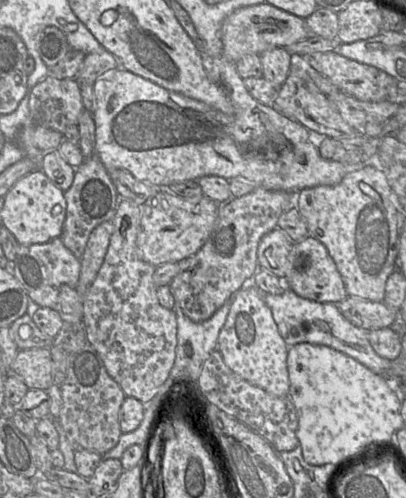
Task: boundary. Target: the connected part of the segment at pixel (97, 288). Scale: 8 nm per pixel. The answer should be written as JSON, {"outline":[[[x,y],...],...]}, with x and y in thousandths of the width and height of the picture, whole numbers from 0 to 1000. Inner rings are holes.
{"outline":[[[298,398],[273,442],[278,466],[254,530],[204,598],[204,647],[212,679],[241,707],[266,751],[293,771],[308,795],[345,807],[367,807],[411,763],[426,737],[436,695],[436,647],[431,629],[392,610],[377,564],[379,534],[347,520],[337,476],[350,414],[328,402]]]}

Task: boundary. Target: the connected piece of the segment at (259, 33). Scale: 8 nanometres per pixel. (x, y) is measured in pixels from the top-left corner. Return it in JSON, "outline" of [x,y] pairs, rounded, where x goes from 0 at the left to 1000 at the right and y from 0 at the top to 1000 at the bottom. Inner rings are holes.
{"outline":[[[658,4],[594,14],[567,28],[547,52],[549,110],[581,127],[603,110],[643,108],[650,102],[707,94],[773,70],[751,38],[687,18]]]}

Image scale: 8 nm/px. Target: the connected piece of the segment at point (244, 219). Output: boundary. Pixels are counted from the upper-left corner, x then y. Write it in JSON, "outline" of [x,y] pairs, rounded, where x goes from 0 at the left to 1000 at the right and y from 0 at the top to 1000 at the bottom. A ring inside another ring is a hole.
{"outline":[[[633,373],[601,394],[539,410],[517,476],[485,508],[438,526],[441,546],[416,570],[433,612],[461,639],[480,649],[512,643],[621,562],[638,540],[633,504],[643,478],[682,456],[700,426],[727,416],[729,390]]]}

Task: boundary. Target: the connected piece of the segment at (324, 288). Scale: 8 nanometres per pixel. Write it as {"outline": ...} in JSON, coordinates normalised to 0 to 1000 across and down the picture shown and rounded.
{"outline":[[[768,474],[724,486],[709,516],[704,576],[734,594],[786,608],[835,608],[857,596],[850,572],[805,498]]]}

